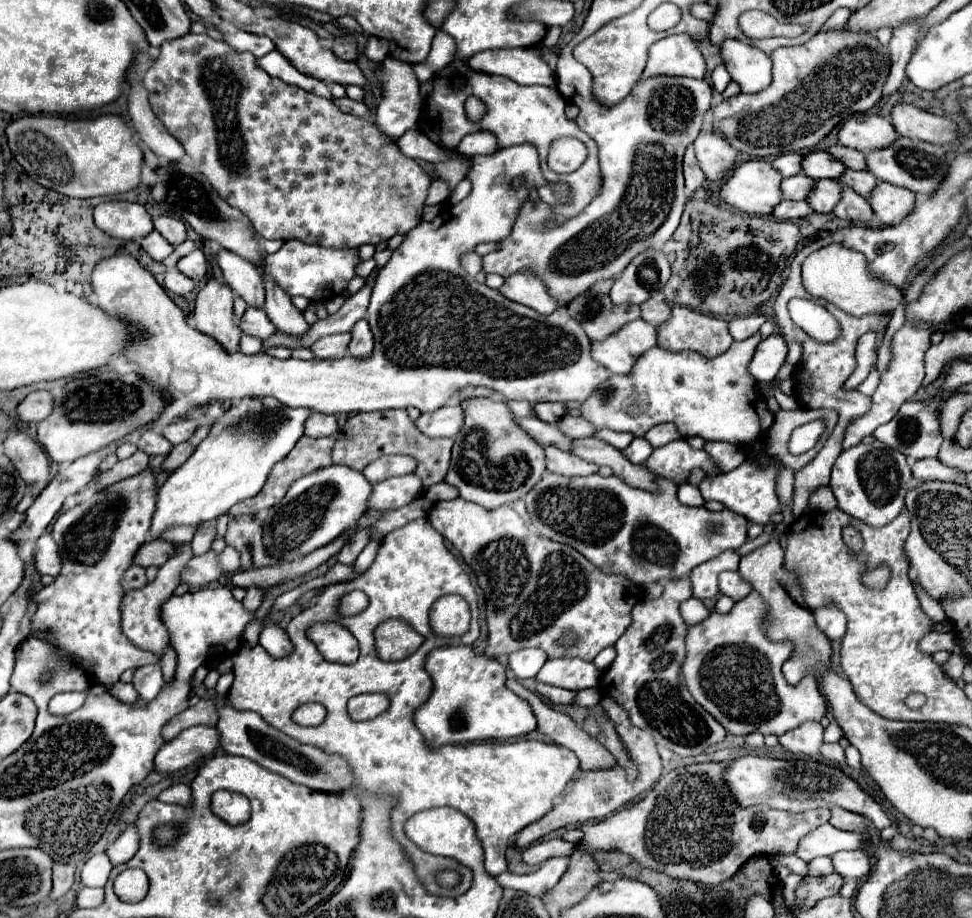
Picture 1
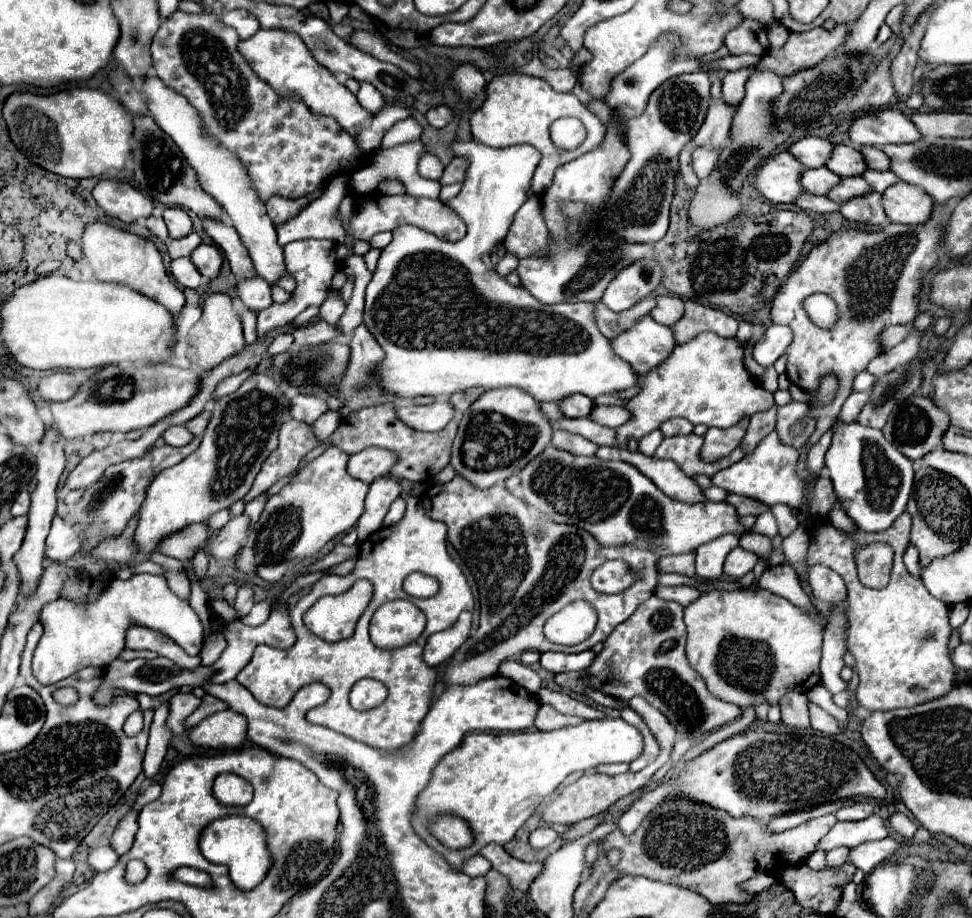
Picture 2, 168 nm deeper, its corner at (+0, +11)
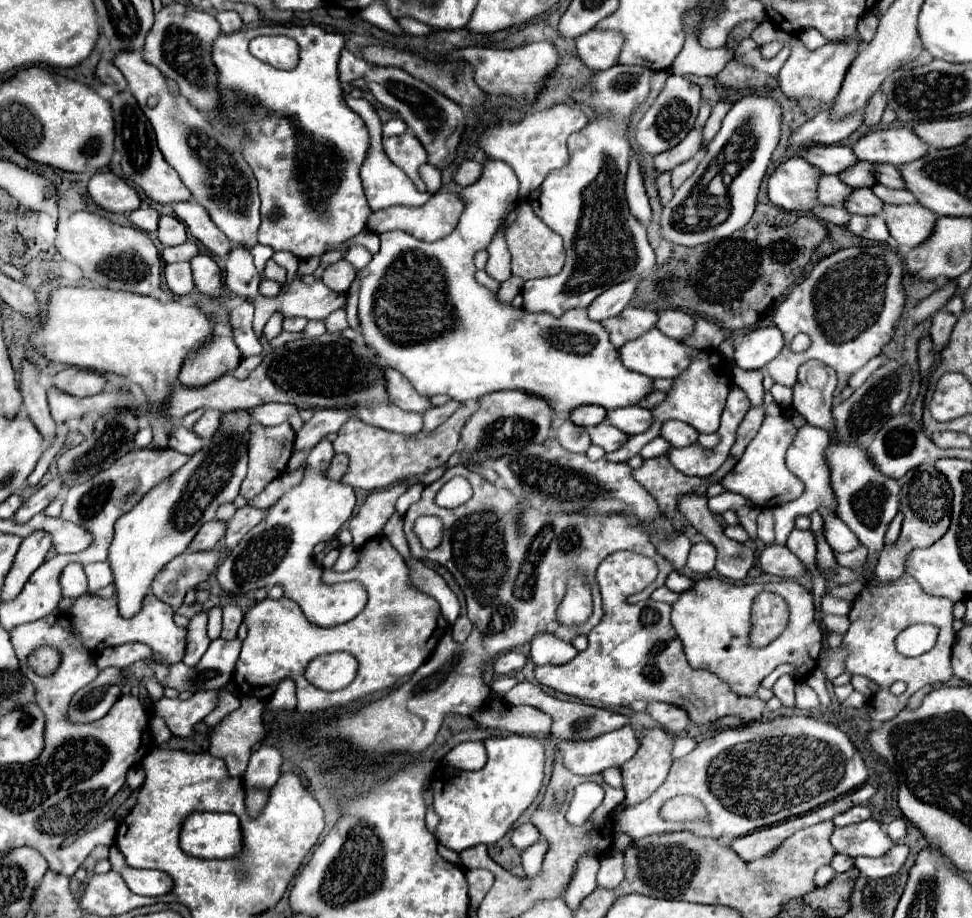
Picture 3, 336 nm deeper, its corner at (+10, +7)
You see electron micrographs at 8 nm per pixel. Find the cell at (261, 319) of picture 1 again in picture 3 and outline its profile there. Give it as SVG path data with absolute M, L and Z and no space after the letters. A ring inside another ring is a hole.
M234 244L226 260L226 286L230 292L242 298L254 298L258 294L260 276L254 266L252 254L246 246Z

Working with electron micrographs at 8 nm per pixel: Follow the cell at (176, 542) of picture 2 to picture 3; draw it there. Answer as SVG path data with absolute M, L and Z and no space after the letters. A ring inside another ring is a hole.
M210 520L206 524L202 524L202 528L198 530L194 542L190 544L192 550L212 550L216 548L222 540L224 540L224 534L226 534L226 522L220 522L220 520Z

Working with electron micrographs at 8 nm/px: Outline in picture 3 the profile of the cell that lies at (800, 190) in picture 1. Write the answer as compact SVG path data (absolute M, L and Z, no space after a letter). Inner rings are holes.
M822 176L820 184L818 184L818 200L820 204L844 204L848 200L848 196L852 194L852 190L842 184L842 180L838 176Z

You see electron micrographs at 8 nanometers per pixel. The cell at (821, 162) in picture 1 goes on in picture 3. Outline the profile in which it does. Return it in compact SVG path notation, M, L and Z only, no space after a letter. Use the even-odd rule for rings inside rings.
M858 162L854 168L848 168L846 172L842 172L840 180L844 184L848 184L850 188L872 188L878 182L876 180L876 166L866 164L866 162Z

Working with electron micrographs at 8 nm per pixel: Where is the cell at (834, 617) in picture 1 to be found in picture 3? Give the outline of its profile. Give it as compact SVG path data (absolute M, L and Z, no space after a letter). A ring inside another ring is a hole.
M768 544L760 554L760 566L766 574L780 574L782 578L798 578L806 572L806 566L782 544Z

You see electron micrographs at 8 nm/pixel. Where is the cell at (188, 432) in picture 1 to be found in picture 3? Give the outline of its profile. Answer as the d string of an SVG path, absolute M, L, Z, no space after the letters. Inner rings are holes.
M206 410L204 416L196 422L194 432L198 432L198 436L202 436L202 438L212 438L216 434L216 430L220 428L220 420L222 420L222 412Z

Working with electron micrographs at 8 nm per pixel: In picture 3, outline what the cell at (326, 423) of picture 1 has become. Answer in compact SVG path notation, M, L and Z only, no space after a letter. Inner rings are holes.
M262 404L262 406L248 410L248 414L262 426L278 426L286 422L290 414L296 414L296 412L300 410L296 410L290 404Z

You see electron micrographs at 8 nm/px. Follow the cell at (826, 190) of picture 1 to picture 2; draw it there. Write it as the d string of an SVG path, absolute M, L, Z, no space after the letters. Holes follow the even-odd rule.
M850 176L850 178L840 178L840 182L826 196L836 204L844 204L846 200L862 196L864 192L870 192L866 180L862 180L862 176Z

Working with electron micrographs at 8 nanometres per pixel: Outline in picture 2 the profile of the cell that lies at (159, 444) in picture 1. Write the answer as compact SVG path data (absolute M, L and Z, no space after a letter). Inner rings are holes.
M170 426L164 434L162 434L164 442L170 444L170 446L182 446L182 444L188 444L194 436L184 428L184 426Z

